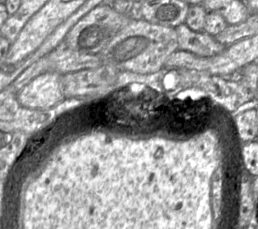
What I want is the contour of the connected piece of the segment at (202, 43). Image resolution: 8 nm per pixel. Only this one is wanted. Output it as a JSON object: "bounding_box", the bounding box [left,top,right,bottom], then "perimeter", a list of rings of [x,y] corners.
{"bounding_box":[176,23,227,57],"perimeter":[[[186,23],[176,28],[178,49],[188,51],[200,57],[211,57],[222,53],[227,46],[204,31],[192,31]]]}

